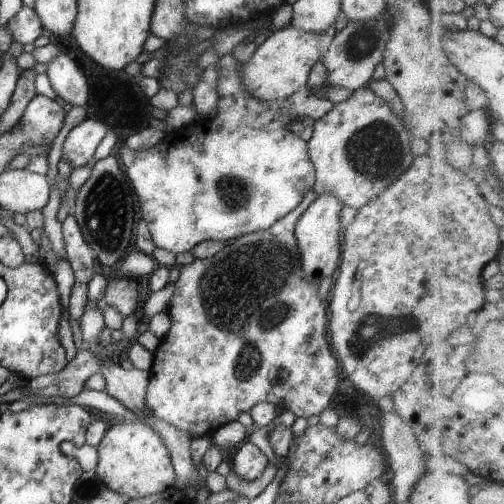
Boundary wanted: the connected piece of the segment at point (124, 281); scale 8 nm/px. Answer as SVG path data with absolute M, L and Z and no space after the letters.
M133 277L113 278L105 285L103 303L115 308L121 316L133 314L137 300L136 279Z

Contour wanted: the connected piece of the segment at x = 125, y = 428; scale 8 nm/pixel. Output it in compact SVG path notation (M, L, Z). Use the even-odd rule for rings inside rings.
M116 419L107 428L96 447L97 464L94 473L103 484L127 499L138 499L163 492L175 482L171 456L161 438L138 421Z

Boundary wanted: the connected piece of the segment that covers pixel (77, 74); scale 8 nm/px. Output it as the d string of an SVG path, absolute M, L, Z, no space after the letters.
M63 53L57 54L46 65L45 74L50 83L52 96L71 106L83 107L88 97L85 69L80 69Z

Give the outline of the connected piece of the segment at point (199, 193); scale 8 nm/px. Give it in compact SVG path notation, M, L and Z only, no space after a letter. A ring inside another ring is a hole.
M231 52L219 57L215 62L217 70L217 86L216 90L219 93L217 96L216 112L213 114L214 118L200 117L194 123L191 123L185 127L181 127L177 130L173 130L170 133L164 135L164 137L158 141L153 147L147 150L131 150L125 143L121 144L119 148L118 156L121 159L123 166L125 166L125 174L131 183L131 189L137 196L137 202L139 206L140 219L146 223L151 240L157 248L163 248L167 252L173 254L181 254L187 250L191 250L195 244L206 240L216 240L219 242L225 242L225 240L233 240L233 238L239 238L244 234L255 232L256 230L263 230L269 228L273 222L283 218L287 212L293 210L301 198L312 190L312 186L315 180L313 164L309 160L309 154L307 154L306 142L301 140L299 136L287 129L288 122L297 122L304 117L312 116L313 120L317 120L320 116L323 116L325 112L329 112L333 108L333 104L327 99L315 98L311 96L305 86L301 89L297 89L293 94L283 98L283 100L271 100L271 102L263 102L263 100L257 100L257 98L251 98L243 86L241 86L241 80L239 80L239 62L233 58Z

